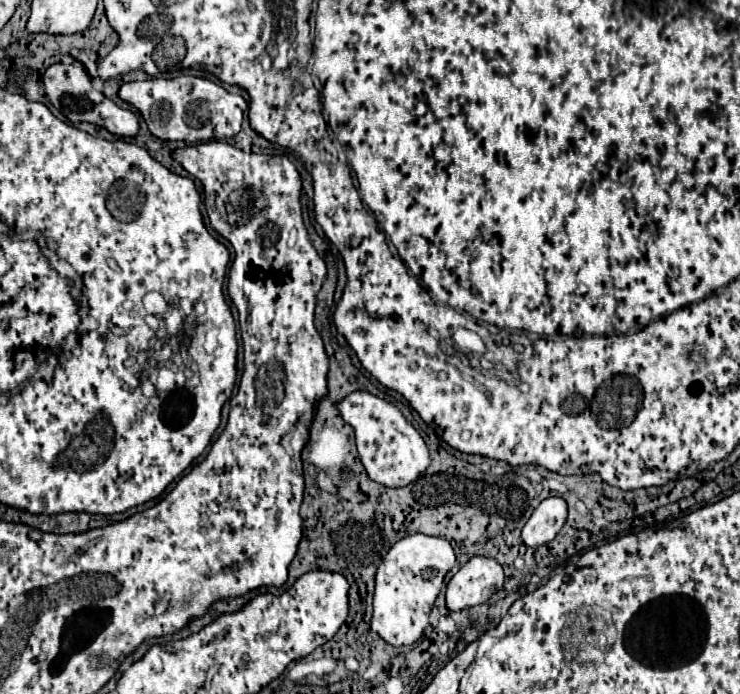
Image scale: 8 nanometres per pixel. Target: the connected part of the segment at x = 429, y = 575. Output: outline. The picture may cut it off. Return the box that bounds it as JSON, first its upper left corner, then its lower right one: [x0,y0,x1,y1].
[371,533,455,645]

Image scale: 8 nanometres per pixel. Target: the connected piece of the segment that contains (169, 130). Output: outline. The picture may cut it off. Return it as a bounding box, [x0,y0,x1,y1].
[119,75,247,143]

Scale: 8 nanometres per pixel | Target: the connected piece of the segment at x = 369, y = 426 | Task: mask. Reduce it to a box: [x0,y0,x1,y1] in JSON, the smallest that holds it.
[337,393,429,487]

